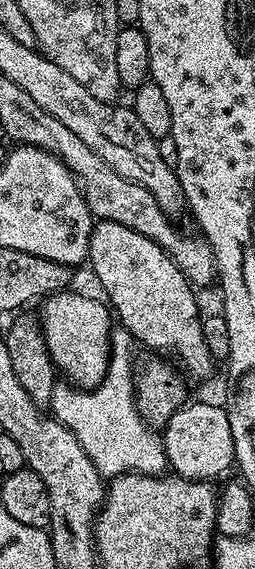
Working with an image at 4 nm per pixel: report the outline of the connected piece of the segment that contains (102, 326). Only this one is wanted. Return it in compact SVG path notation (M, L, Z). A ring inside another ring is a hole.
M64 290L45 296L39 311L39 321L49 357L53 359L58 373L68 383L79 388L94 388L103 382L109 369L115 320L110 305L104 299L96 300L93 296L73 291Z

